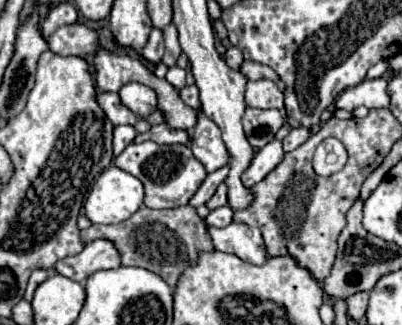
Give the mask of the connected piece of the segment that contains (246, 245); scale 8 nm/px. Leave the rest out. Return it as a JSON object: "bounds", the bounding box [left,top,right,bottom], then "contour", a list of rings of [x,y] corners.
{"bounds":[208,223,266,265],"contour":[[[230,223],[226,227],[208,227],[214,249],[238,255],[240,259],[262,265],[266,261],[266,249],[258,227],[248,227],[244,223]]]}

